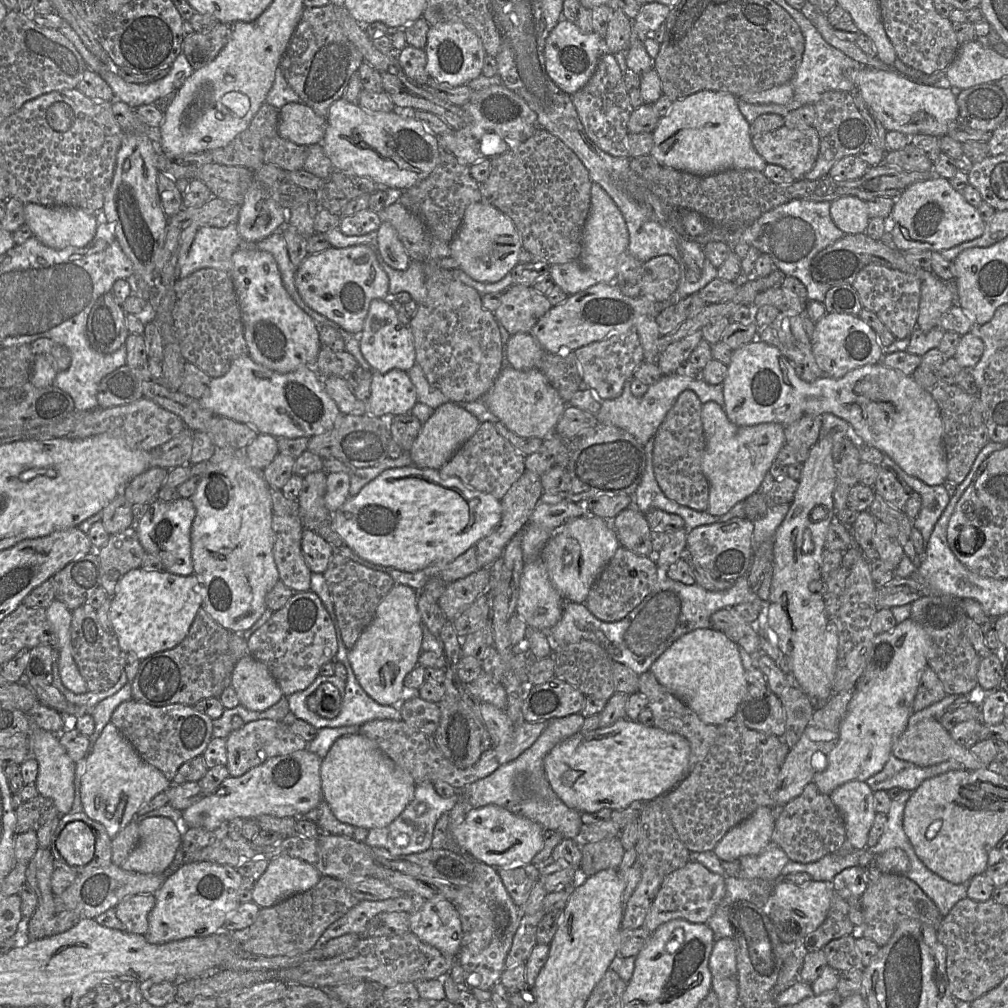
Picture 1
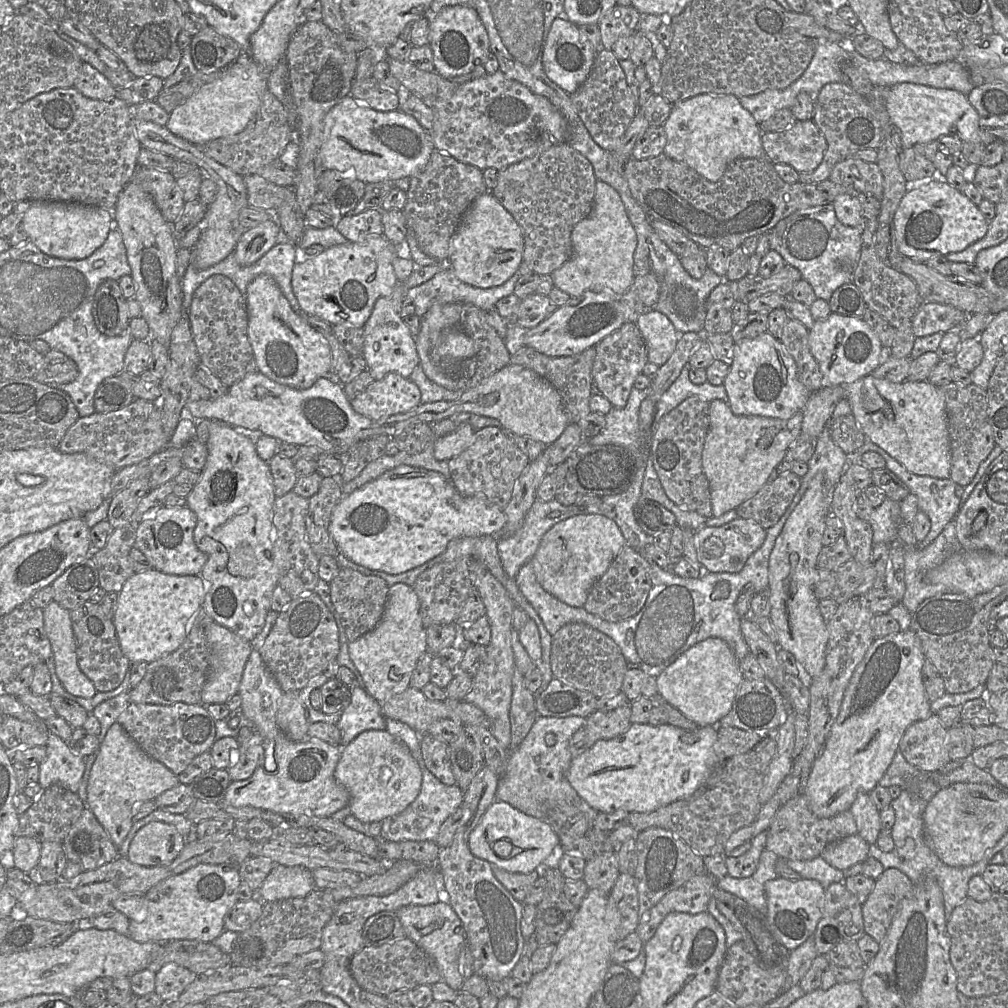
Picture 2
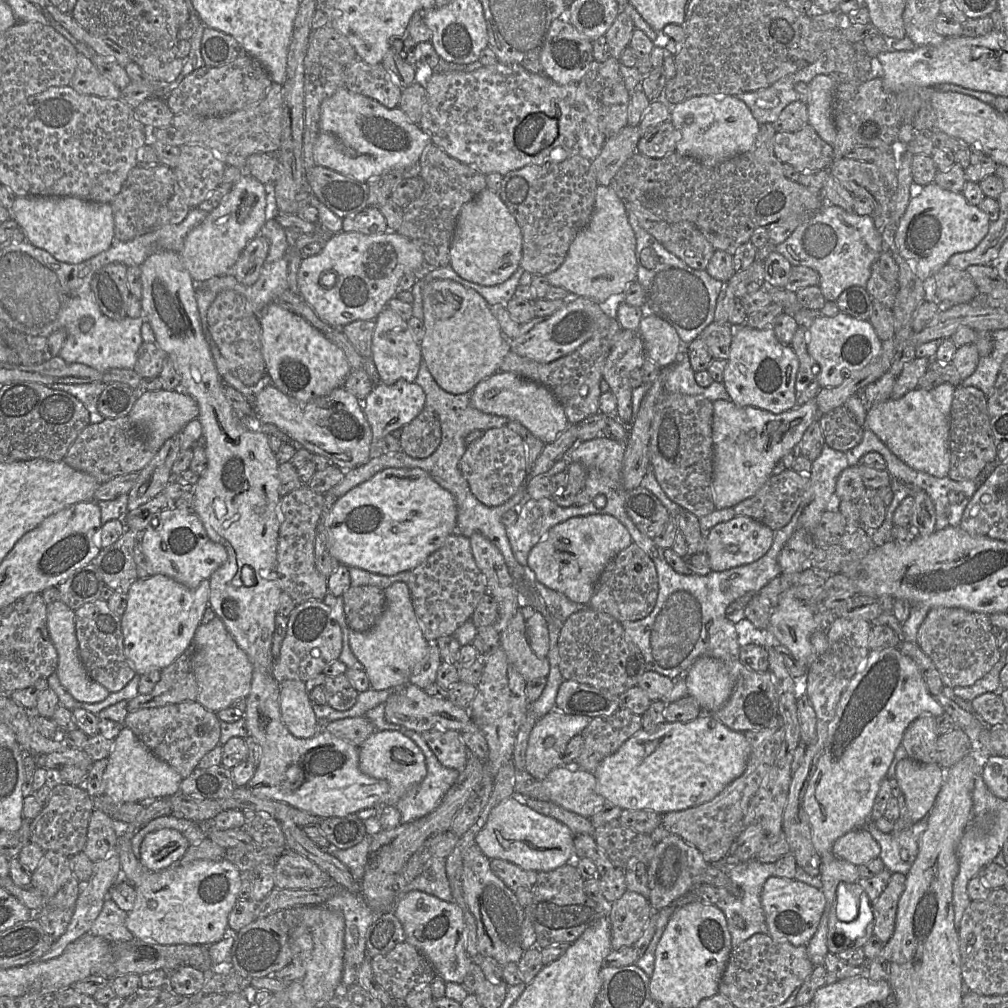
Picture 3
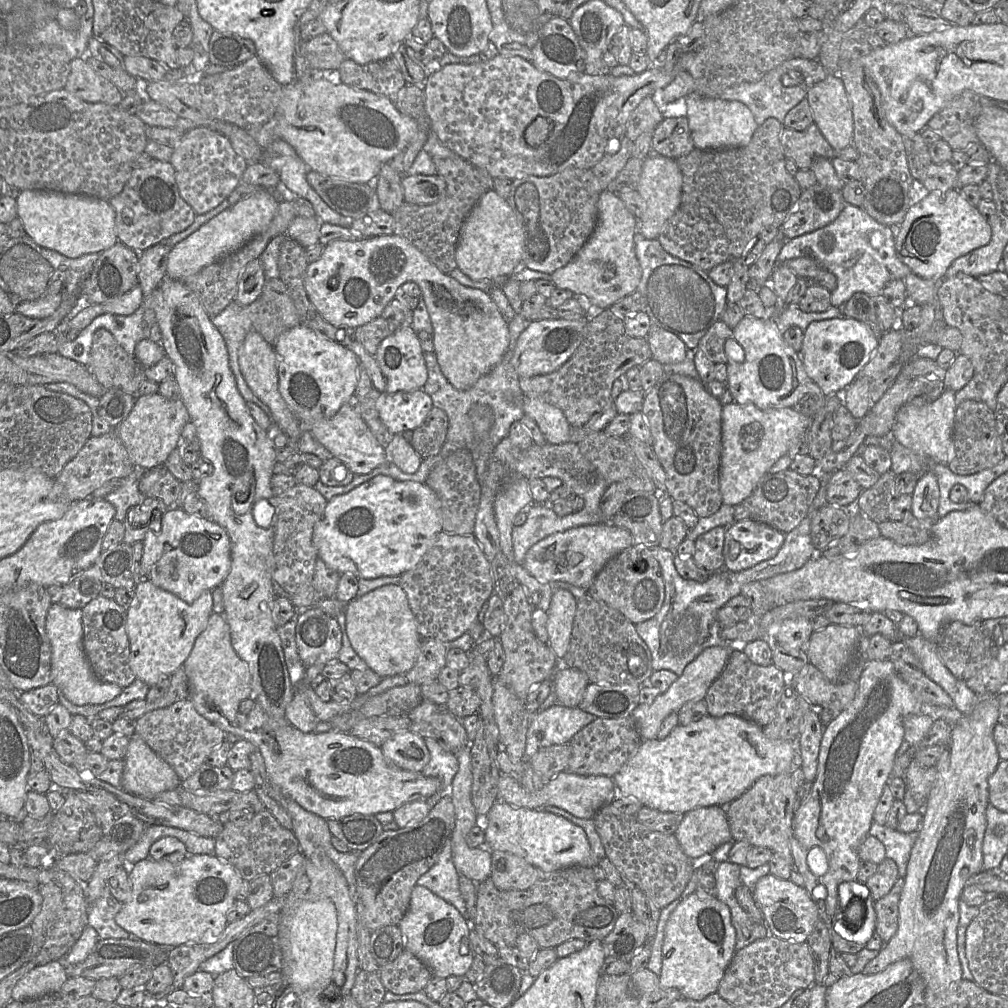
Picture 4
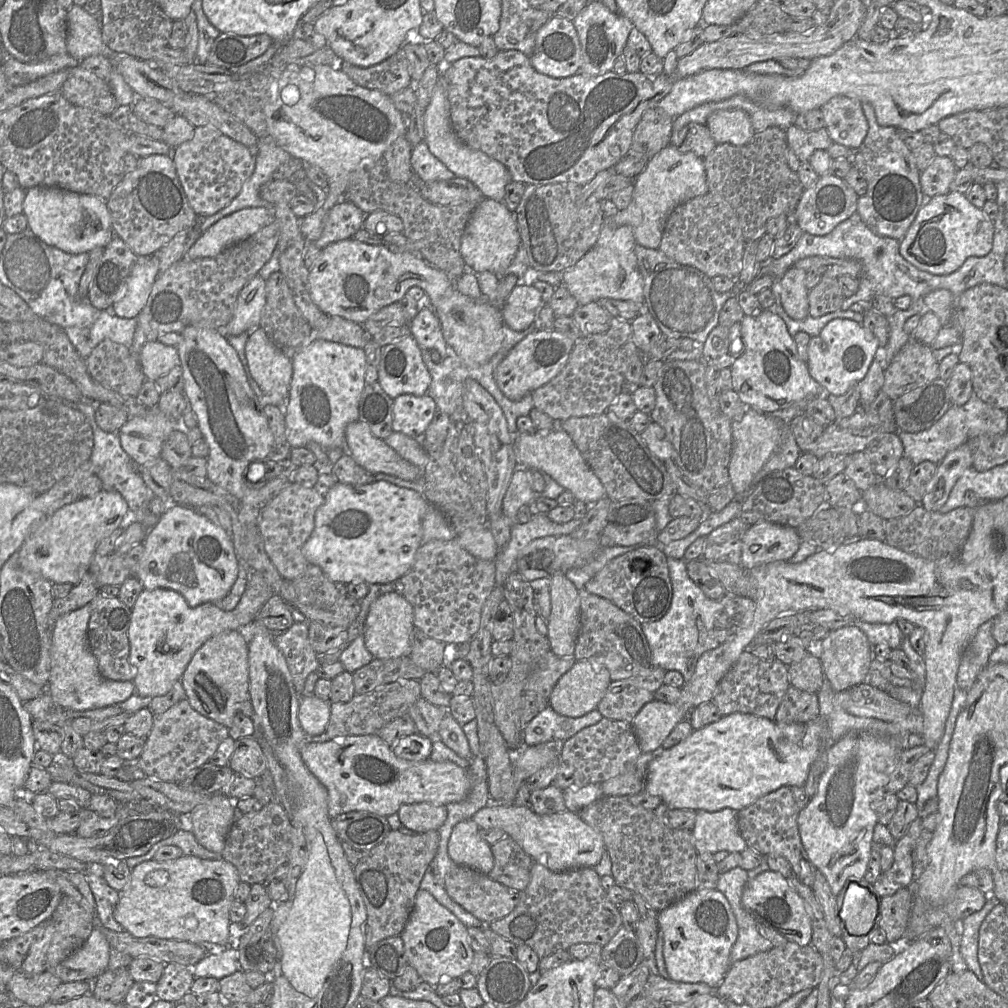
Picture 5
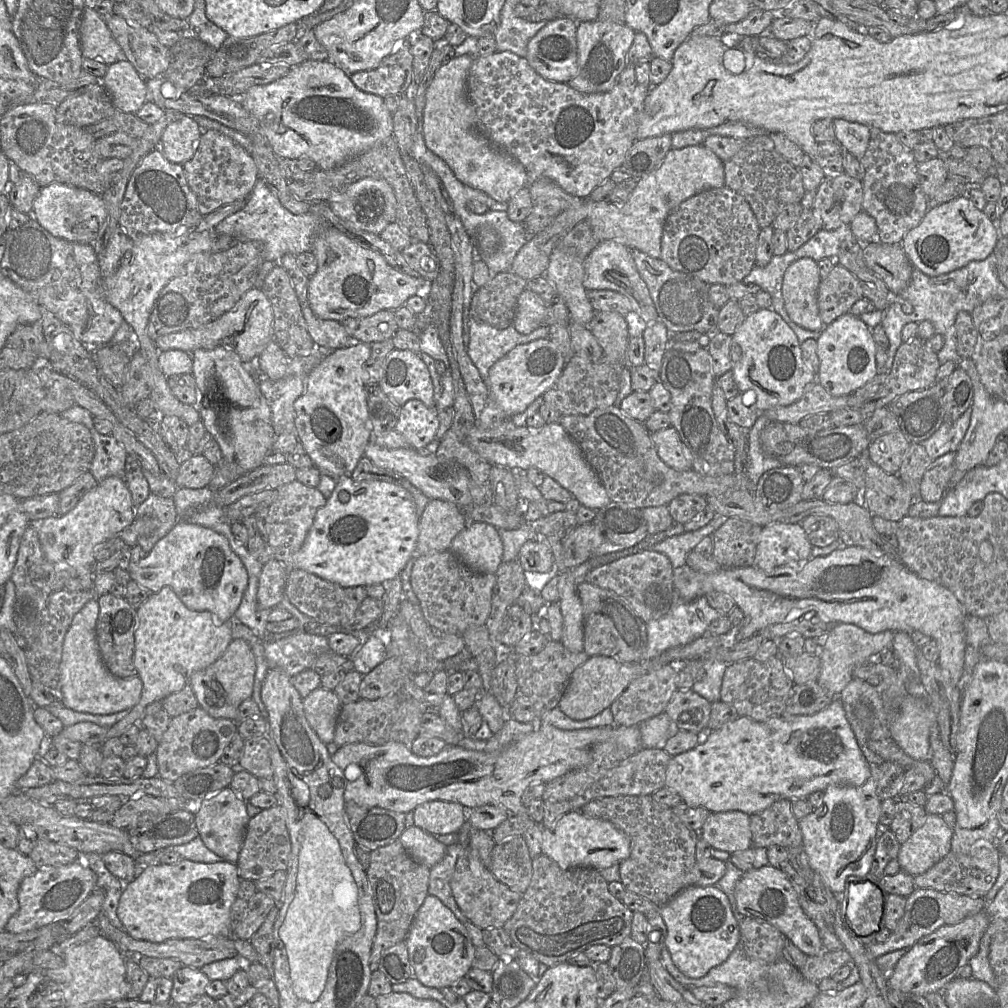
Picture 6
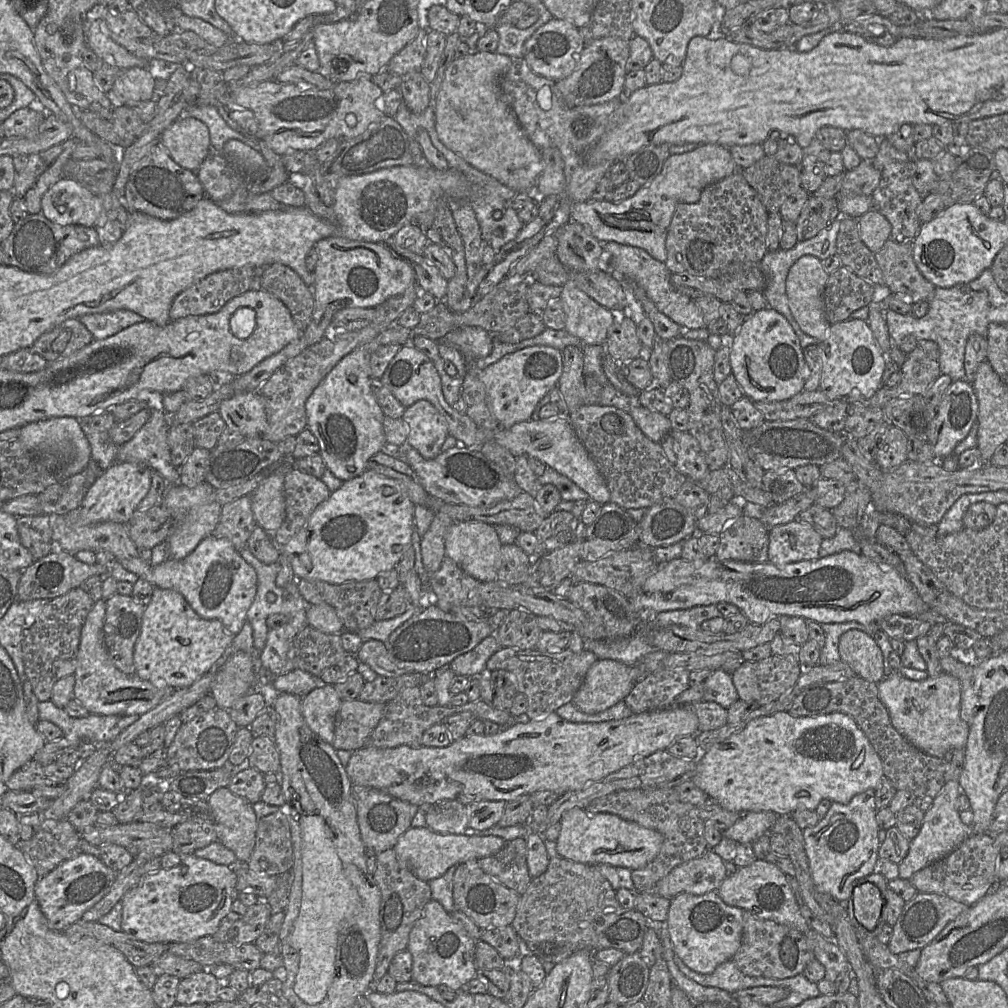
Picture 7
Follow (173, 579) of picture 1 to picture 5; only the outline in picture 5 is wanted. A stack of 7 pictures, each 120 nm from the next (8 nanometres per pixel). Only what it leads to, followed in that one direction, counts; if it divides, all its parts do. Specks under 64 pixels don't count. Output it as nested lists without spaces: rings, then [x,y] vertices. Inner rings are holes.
[[[249,569],[246,590],[240,602],[232,611],[224,611],[212,602],[191,608],[183,596],[174,590],[166,588],[144,589],[132,608],[128,630],[130,644],[129,662],[135,669],[133,679],[136,688],[135,692],[143,697],[163,696],[168,693],[173,688],[175,682],[181,679],[194,653],[204,642],[225,631],[238,631],[240,627],[254,621],[258,617],[258,613],[262,607],[273,594],[272,588],[262,573],[252,569]]]

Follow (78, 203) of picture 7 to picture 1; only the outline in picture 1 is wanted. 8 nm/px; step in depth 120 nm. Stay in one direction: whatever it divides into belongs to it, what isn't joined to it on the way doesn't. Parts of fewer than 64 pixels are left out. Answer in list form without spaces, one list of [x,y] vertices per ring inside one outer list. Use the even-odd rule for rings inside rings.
[[[26,203],[24,215],[33,235],[53,249],[86,246],[94,238],[98,226],[94,213],[72,206]]]

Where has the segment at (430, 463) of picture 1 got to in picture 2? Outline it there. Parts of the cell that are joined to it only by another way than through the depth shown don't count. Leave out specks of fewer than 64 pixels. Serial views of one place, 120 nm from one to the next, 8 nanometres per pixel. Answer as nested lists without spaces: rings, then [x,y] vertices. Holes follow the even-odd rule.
[[[468,423],[460,424],[454,431],[436,438],[434,457],[437,460],[451,460],[466,450],[475,441],[476,430]]]

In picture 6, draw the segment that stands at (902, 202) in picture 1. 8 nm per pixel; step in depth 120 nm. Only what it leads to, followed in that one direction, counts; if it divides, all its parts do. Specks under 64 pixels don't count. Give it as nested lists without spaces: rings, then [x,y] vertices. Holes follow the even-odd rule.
[[[963,194],[930,206],[919,225],[904,237],[901,246],[914,268],[936,277],[960,269],[971,261],[986,259],[994,251],[998,240],[999,230],[993,222]]]

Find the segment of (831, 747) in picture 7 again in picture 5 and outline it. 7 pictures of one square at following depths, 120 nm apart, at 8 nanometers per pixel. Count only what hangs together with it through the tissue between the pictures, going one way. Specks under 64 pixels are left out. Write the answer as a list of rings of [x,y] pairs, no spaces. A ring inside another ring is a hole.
[[[847,625],[831,630],[820,642],[819,657],[824,677],[835,692],[840,692],[858,685],[868,678],[872,661],[872,647],[866,635],[855,625]],[[735,712],[694,730],[672,748],[659,750],[648,766],[644,791],[660,797],[670,808],[708,812],[731,808],[738,812],[782,786],[804,786],[811,765],[832,742],[827,722],[821,717],[806,723],[779,724],[764,717]]]

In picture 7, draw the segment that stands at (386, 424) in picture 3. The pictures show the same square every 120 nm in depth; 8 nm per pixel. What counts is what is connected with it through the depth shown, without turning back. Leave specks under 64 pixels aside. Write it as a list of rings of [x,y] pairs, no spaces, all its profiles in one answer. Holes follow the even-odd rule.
[[[419,400],[407,407],[402,420],[408,429],[407,444],[425,459],[434,459],[449,436],[447,422],[427,400]]]

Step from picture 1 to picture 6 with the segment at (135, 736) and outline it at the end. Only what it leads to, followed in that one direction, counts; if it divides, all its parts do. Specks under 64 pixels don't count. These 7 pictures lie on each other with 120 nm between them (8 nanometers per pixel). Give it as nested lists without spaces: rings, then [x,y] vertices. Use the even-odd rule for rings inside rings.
[[[201,707],[173,717],[155,751],[158,777],[174,782],[188,772],[218,763],[236,733],[235,721],[212,717]]]

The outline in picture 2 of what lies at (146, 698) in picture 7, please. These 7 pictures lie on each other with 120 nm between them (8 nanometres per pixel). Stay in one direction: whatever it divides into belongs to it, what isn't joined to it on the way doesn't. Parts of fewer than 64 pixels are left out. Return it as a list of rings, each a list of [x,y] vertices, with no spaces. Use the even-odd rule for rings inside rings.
[[[52,600],[43,609],[43,615],[56,674],[63,687],[74,696],[93,697],[98,691],[79,667],[70,611]]]

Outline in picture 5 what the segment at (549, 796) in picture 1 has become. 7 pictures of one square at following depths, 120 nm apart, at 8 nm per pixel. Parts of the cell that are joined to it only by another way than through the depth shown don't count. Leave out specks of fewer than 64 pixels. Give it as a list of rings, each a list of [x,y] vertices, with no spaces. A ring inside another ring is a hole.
[[[550,705],[525,725],[524,746],[535,746],[552,740],[566,741],[582,729],[603,719],[598,710],[588,712],[582,717],[571,718],[558,714]]]

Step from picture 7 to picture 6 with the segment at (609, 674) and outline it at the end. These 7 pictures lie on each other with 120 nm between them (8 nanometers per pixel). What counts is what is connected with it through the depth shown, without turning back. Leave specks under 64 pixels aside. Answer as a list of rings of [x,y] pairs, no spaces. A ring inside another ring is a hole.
[[[707,632],[686,645],[669,648],[652,659],[642,659],[637,663],[621,663],[606,656],[590,657],[572,673],[569,684],[557,707],[574,720],[592,718],[604,709],[609,708],[634,679],[667,664],[699,659],[705,652],[718,645],[720,645],[720,638]]]

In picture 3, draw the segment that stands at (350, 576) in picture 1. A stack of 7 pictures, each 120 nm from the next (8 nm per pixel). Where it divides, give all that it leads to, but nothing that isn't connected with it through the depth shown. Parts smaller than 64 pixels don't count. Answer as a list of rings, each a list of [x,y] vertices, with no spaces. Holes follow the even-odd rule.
[[[350,586],[341,596],[350,630],[365,632],[380,619],[386,604],[384,589],[377,586]]]

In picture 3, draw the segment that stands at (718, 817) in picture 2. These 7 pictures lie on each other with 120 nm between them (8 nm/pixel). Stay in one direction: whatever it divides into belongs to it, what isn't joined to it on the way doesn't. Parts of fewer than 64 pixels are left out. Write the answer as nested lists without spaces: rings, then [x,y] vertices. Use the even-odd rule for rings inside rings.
[[[779,713],[774,725],[759,730],[744,732],[750,746],[750,754],[742,775],[728,784],[712,800],[685,810],[662,815],[661,826],[697,848],[705,861],[713,863],[727,855],[730,845],[745,829],[743,824],[749,801],[758,790],[779,752],[785,735],[783,720]]]

